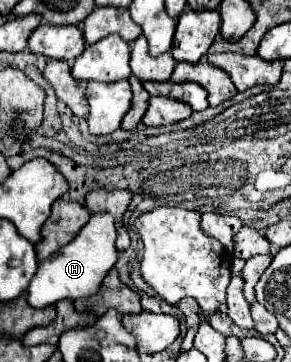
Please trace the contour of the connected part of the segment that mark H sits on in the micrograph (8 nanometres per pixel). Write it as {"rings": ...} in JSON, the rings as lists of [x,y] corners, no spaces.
{"rings":[[[94,213],[90,221],[80,229],[80,233],[56,255],[38,265],[30,285],[28,285],[28,303],[42,309],[46,305],[54,305],[62,299],[78,299],[90,297],[100,289],[102,279],[118,261],[118,251],[114,247],[116,227],[114,217],[106,213]]]}

